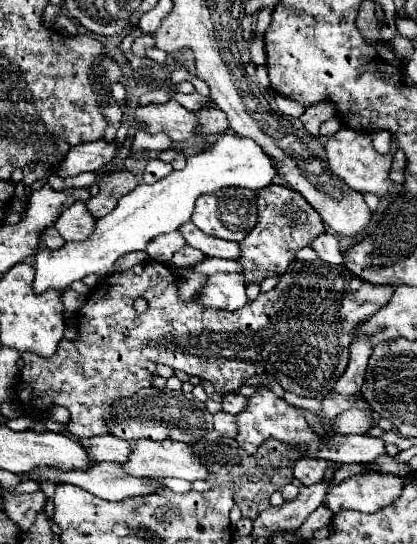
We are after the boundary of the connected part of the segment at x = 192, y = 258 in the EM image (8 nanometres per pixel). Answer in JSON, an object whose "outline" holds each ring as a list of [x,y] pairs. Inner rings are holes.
{"outline":[[[185,246],[181,252],[175,254],[175,266],[179,266],[179,268],[189,268],[189,266],[201,262],[203,258],[205,258],[205,254],[201,254],[201,250],[191,248],[191,246]]]}

